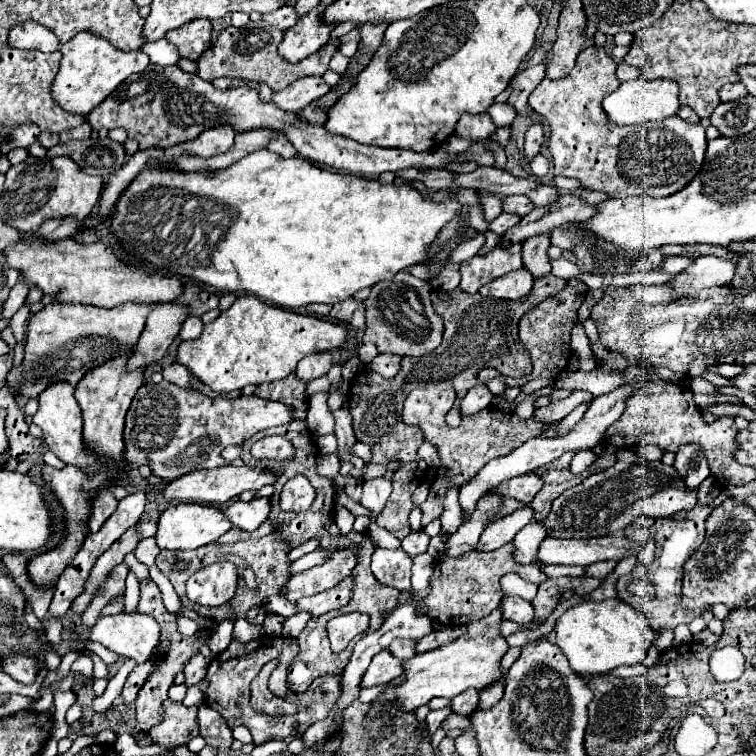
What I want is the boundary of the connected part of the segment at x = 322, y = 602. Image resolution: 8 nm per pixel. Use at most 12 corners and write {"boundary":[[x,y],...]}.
{"boundary":[[351,579],[333,589],[297,601],[299,611],[313,617],[347,605]]}

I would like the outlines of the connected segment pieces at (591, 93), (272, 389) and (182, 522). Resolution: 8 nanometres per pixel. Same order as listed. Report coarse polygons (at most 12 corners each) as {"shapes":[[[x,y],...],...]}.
{"shapes":[[[591,45],[529,105],[553,173],[609,197],[669,197],[699,173],[705,127],[601,109],[617,65]],[[295,373],[275,383],[263,383],[255,395],[281,401],[295,409],[297,419],[307,415],[307,383]],[[179,503],[159,515],[159,549],[197,549],[231,523],[211,505]]]}

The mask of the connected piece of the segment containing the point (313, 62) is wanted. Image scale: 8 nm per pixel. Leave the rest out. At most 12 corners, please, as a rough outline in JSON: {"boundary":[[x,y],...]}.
{"boundary":[[225,27],[195,61],[205,81],[241,77],[273,93],[321,77],[339,45],[295,65],[277,57],[283,31]]}

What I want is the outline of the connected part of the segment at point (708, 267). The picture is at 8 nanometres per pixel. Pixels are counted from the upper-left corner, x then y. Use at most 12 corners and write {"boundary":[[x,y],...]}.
{"boundary":[[695,257],[669,285],[675,297],[695,297],[713,281],[731,281],[735,263]]}

